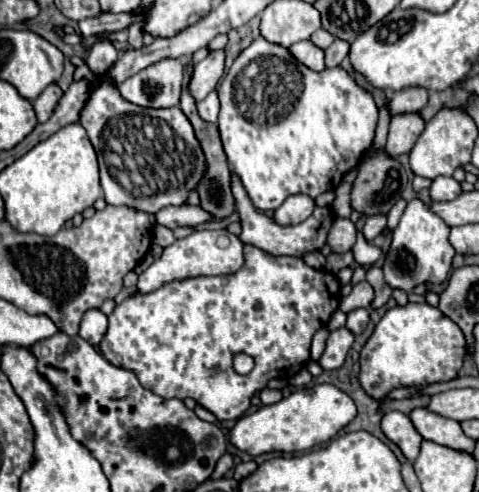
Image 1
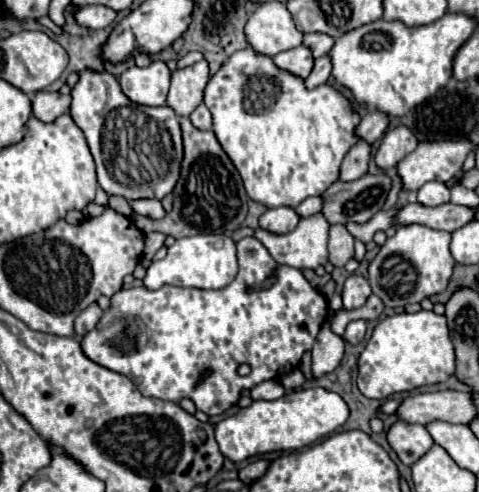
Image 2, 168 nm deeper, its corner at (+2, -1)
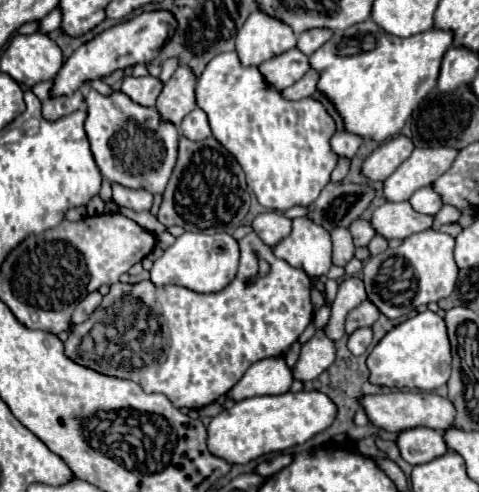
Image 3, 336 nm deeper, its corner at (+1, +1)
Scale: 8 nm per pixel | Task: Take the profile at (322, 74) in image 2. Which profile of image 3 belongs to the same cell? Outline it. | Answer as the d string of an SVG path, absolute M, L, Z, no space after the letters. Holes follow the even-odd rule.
M310 70L310 72L304 74L304 78L300 78L296 84L288 86L280 94L286 100L302 100L302 98L308 98L316 90L316 80L318 80L318 74L314 74L314 70Z

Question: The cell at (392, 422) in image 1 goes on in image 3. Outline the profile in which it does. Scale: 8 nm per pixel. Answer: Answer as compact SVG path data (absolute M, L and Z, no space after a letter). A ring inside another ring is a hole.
M412 428L398 436L398 448L406 462L412 466L426 464L448 452L444 436L432 428Z

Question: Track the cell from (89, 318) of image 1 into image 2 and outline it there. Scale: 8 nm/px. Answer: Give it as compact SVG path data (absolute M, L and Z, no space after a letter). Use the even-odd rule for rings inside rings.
M91 304L89 308L85 308L75 318L75 334L77 336L85 336L87 332L91 332L97 326L97 322L101 320L101 316L103 316L103 310L97 304Z

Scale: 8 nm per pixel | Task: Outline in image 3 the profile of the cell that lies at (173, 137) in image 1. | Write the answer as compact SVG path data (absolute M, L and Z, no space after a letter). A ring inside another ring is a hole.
M90 90L86 94L86 106L86 134L102 176L126 188L142 188L152 194L162 194L178 156L176 126L170 126L170 122L160 122L154 108L138 106L122 92L102 96L100 92ZM132 144L136 154L132 154Z

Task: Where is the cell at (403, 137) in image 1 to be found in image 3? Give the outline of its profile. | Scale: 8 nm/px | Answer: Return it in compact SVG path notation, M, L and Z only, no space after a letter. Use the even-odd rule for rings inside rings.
M398 134L382 142L362 164L362 174L372 182L384 182L414 150L410 138Z

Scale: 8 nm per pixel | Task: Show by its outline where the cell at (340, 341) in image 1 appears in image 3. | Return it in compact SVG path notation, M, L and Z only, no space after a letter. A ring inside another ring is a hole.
M322 306L320 310L316 310L316 334L302 344L300 350L300 358L292 368L292 374L296 380L308 382L318 378L324 370L328 370L336 358L336 348L334 342L330 338L326 338L326 334L322 334L322 326L326 326L326 318L330 318L330 308Z

